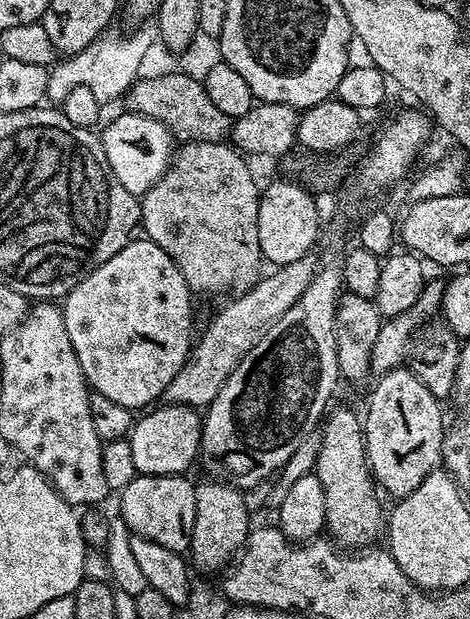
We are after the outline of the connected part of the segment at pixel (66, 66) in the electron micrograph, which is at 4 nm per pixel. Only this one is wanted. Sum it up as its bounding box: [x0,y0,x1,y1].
[47,26,156,106]

